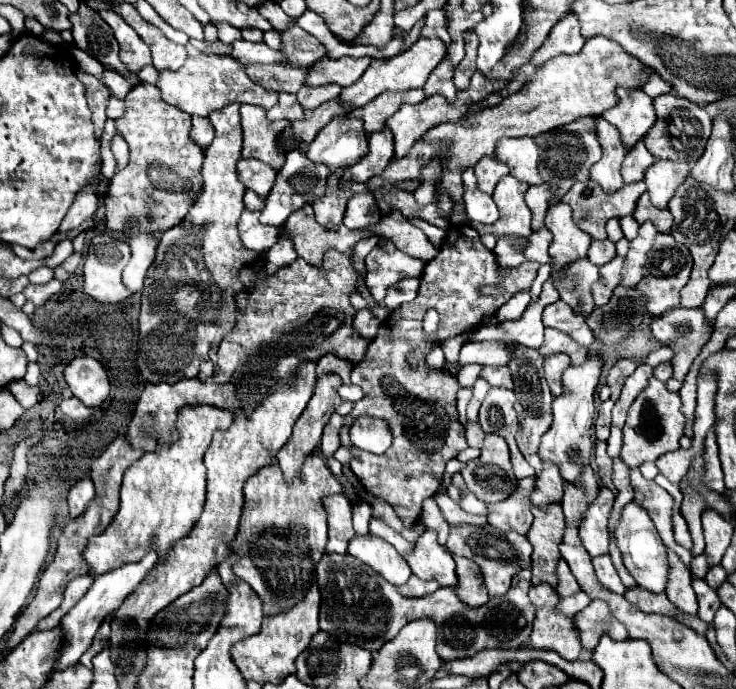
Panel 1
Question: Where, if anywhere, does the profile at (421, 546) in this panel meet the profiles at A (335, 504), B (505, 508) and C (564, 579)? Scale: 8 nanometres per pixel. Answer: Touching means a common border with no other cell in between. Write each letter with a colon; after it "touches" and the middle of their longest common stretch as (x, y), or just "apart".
A: apart
B: apart
C: apart

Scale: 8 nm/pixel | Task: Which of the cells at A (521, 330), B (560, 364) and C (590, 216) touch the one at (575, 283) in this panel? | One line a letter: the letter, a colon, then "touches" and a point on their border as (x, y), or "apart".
A: touches (555, 286)
B: apart
C: apart

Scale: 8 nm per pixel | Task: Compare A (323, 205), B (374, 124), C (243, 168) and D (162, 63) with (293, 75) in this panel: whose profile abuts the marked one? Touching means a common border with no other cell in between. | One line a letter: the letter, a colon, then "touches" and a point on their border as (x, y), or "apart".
A: apart
B: apart
C: apart
D: apart

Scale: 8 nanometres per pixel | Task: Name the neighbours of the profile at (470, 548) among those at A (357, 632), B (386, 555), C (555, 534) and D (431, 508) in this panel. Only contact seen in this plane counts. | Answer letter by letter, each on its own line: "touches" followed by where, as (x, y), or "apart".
A: touches (513, 578)
B: apart
C: touches (532, 549)
D: touches (448, 535)

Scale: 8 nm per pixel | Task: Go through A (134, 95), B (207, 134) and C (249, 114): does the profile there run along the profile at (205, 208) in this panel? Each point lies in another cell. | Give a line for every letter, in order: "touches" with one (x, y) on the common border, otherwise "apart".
A: touches (185, 215)
B: touches (214, 132)
C: touches (241, 131)

